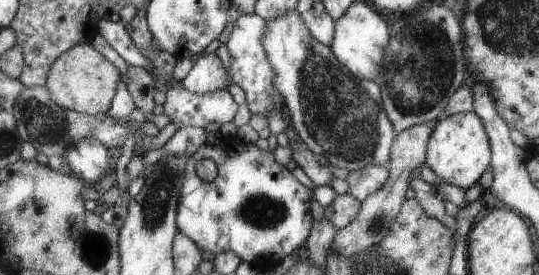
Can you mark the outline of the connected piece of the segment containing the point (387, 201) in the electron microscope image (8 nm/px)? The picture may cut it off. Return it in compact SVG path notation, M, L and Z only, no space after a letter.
M435 118L422 124L415 124L395 134L389 148L388 176L385 183L377 191L363 199L353 222L336 230L329 252L333 252L336 256L347 257L362 249L376 246L388 233L389 226L393 223L393 219L396 218L397 212L405 200L404 193L408 187L409 173L424 163L426 141L438 121L439 119Z

